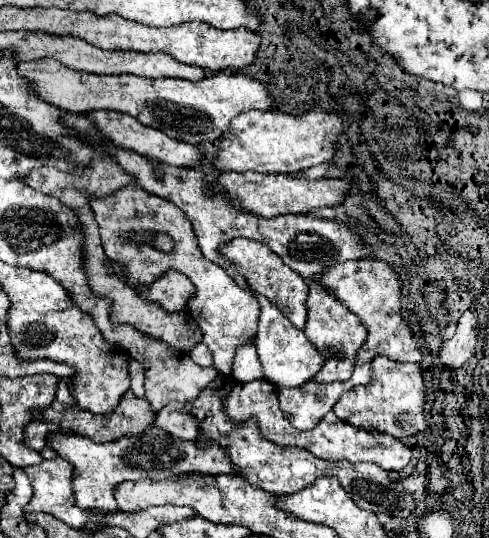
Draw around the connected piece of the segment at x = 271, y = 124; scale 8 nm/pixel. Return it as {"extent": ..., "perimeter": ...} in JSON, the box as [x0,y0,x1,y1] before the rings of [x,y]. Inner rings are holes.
{"extent":[214,110,342,174],"perimeter":[[[250,110],[240,116],[236,116],[226,132],[220,138],[220,148],[216,152],[214,168],[218,172],[266,172],[266,174],[298,174],[310,166],[324,164],[332,158],[336,152],[336,138],[342,130],[340,120],[336,114],[326,114],[322,110],[312,110],[304,116],[290,116],[286,112],[262,112],[262,110]]]}

